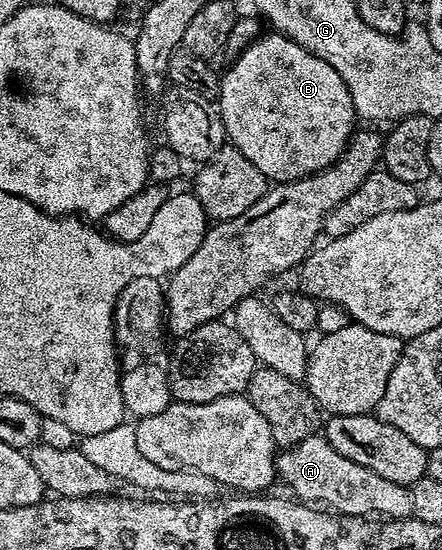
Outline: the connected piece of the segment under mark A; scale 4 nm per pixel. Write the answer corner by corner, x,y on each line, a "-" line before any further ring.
320,433
306,437
306,441
295,443
293,447
283,448
276,457
276,474
297,500
341,515
383,517
385,520
412,518
414,505
407,487
394,485
394,481
386,481
386,477
378,477
378,473
350,461
350,457
342,457

